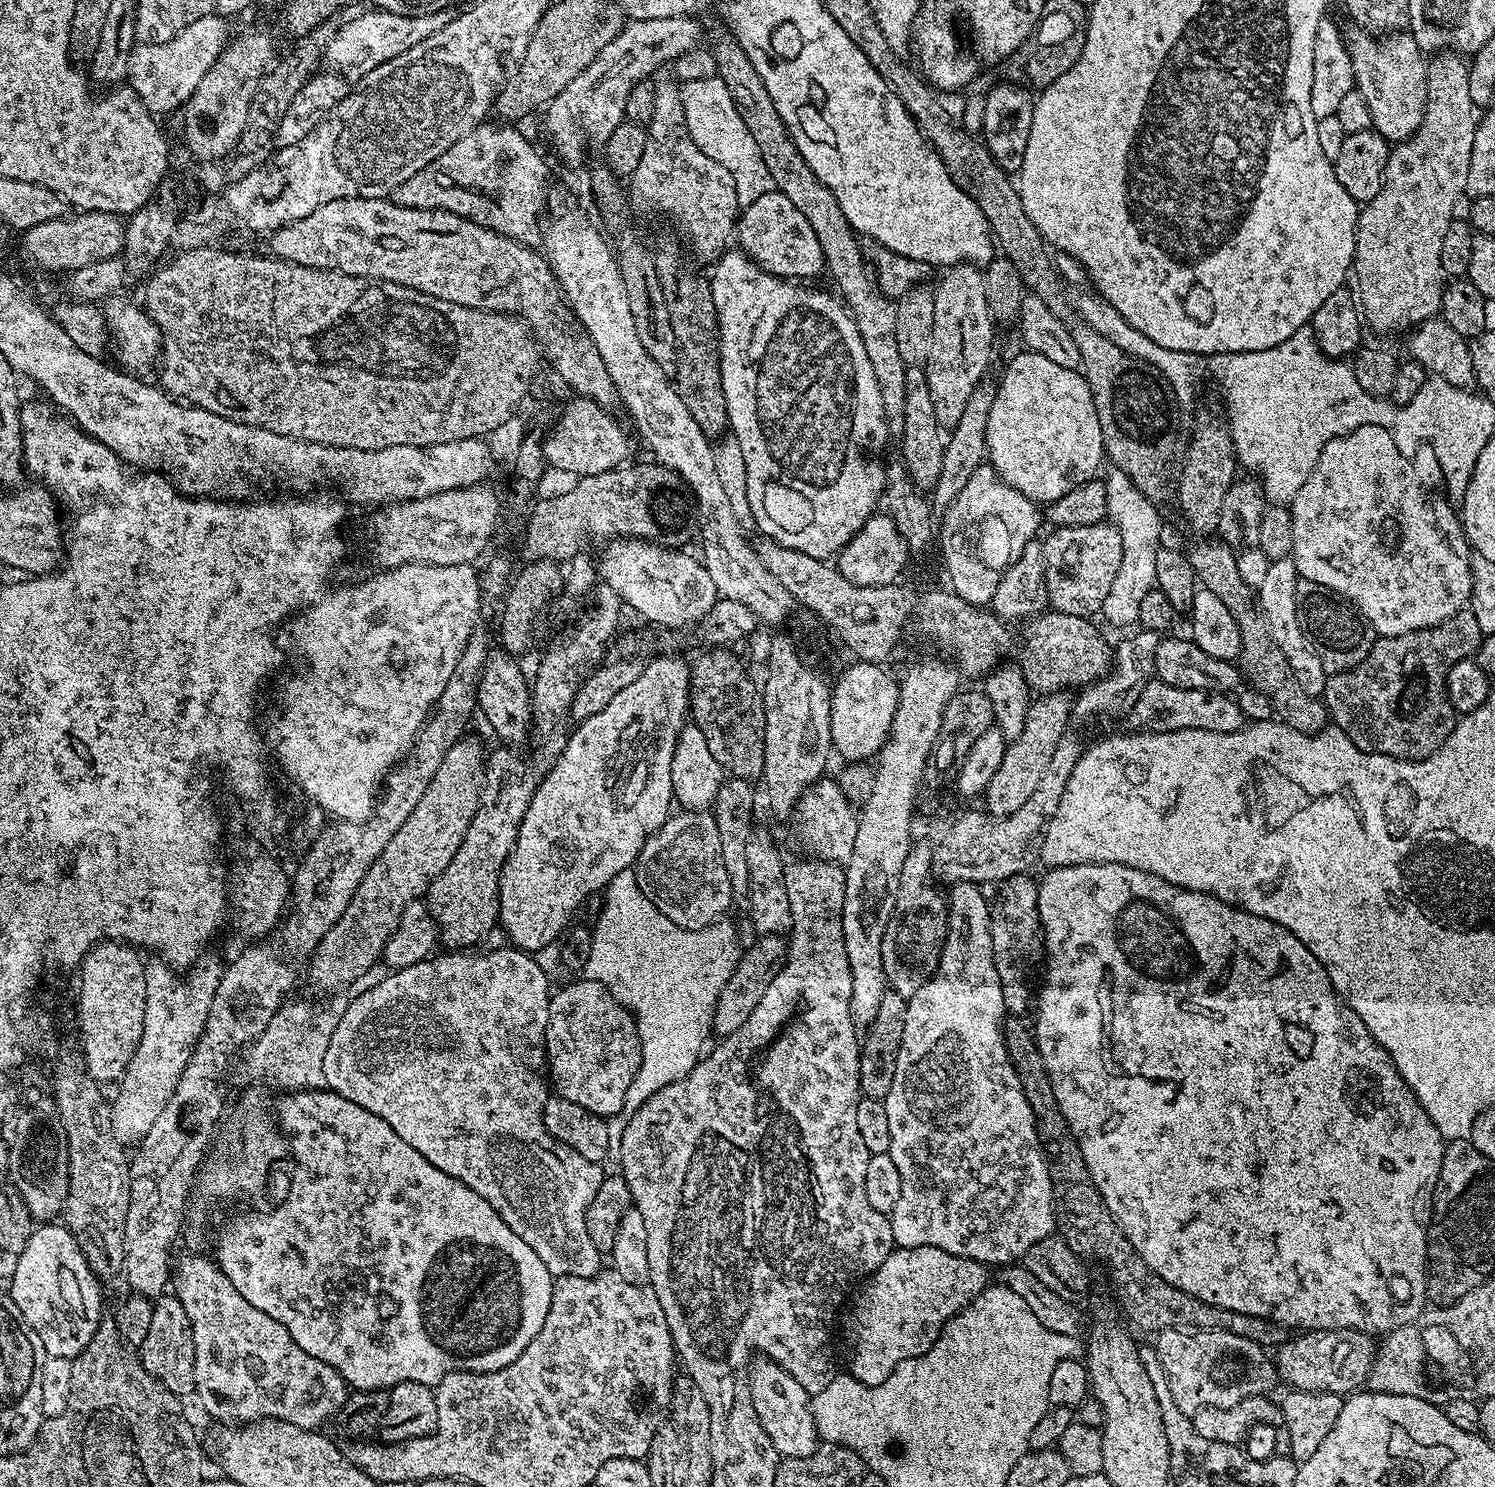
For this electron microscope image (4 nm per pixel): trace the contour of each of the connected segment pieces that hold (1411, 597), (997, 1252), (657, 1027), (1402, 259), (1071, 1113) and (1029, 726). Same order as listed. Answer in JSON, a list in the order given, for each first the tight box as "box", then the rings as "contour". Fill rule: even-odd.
[{"box":[1290,424,1472,637],"contour":[[[1367,424],[1345,436],[1335,436],[1326,442],[1306,486],[1298,490],[1290,505],[1294,530],[1290,559],[1296,563],[1299,579],[1318,582],[1349,600],[1377,637],[1433,628],[1472,599],[1472,556],[1461,517],[1448,499],[1445,485],[1435,484],[1437,469],[1428,468],[1420,476],[1412,459],[1398,450],[1392,432],[1382,426]],[[1387,520],[1400,527],[1400,541],[1393,552],[1380,541],[1380,527]]]},{"box":[883,882,1056,1266],"contour":[[[956,882],[951,887],[952,893],[949,891],[946,896],[948,933],[942,946],[940,961],[936,973],[912,996],[907,997],[906,1030],[902,1033],[902,1046],[898,1050],[898,1070],[894,1070],[894,1082],[890,1086],[890,1094],[886,1094],[883,1101],[887,1121],[890,1122],[890,1146],[887,1153],[890,1158],[894,1158],[894,1166],[898,1166],[898,1174],[902,1174],[902,1198],[898,1198],[898,1206],[894,1206],[890,1214],[892,1233],[897,1248],[934,1246],[938,1250],[946,1250],[946,1254],[977,1260],[985,1266],[993,1266],[992,1264],[1007,1266],[1023,1261],[1026,1250],[1030,1250],[1034,1242],[1042,1242],[1042,1238],[1056,1232],[1052,1179],[1048,1173],[1048,1161],[1045,1160],[1044,1150],[1040,1146],[1040,1136],[1036,1133],[1036,1119],[1030,1110],[1030,1102],[1026,1102],[1022,1082],[1006,1050],[1004,1041],[1006,1009],[998,970],[994,966],[990,904],[988,908],[988,900],[980,893],[983,891],[977,885]]]},{"box":[582,870,742,1114],"contour":[[[632,870],[614,877],[602,899],[604,905],[600,908],[600,917],[591,929],[590,958],[582,965],[582,972],[587,979],[603,984],[616,1002],[636,1017],[636,1033],[640,1039],[640,1069],[634,1082],[630,1082],[630,1090],[626,1090],[624,1103],[624,1112],[631,1114],[664,1086],[686,1078],[690,1070],[694,1070],[694,1066],[700,1063],[705,1051],[704,1043],[708,1036],[713,1035],[712,1019],[718,994],[722,994],[722,986],[730,982],[730,974],[734,974],[734,966],[740,961],[742,944],[736,941],[734,929],[720,928],[719,923],[691,932],[670,922],[670,918],[666,918],[666,914],[659,912],[654,902],[642,894],[636,873]]]},{"box":[1354,50,1478,332],"contour":[[[1447,50],[1433,55],[1427,61],[1428,66],[1428,97],[1426,98],[1426,110],[1418,130],[1409,140],[1401,140],[1388,153],[1386,170],[1384,171],[1384,185],[1378,190],[1378,194],[1370,201],[1367,201],[1359,209],[1356,217],[1356,259],[1354,261],[1354,280],[1356,276],[1356,288],[1358,293],[1358,304],[1362,309],[1363,319],[1376,332],[1401,332],[1409,330],[1421,324],[1424,320],[1433,319],[1440,311],[1440,299],[1444,293],[1445,281],[1442,279],[1440,270],[1440,251],[1442,250],[1442,234],[1446,234],[1446,226],[1454,218],[1452,212],[1459,202],[1460,196],[1465,195],[1466,174],[1470,174],[1470,150],[1474,150],[1474,130],[1478,119],[1477,109],[1470,98],[1470,78],[1468,77],[1469,65],[1463,55]]]},{"box":[1034,864,1446,1334],"contour":[[[1075,864],[1048,868],[1045,873],[1045,876],[1039,877],[1038,880],[1038,918],[1042,933],[1042,952],[1046,959],[1042,964],[1044,985],[1038,988],[1038,995],[1034,1000],[1036,1045],[1042,1054],[1042,1062],[1046,1062],[1046,1074],[1050,1074],[1050,1086],[1054,1086],[1058,1110],[1062,1110],[1062,1118],[1066,1118],[1072,1137],[1076,1139],[1076,1145],[1084,1159],[1084,1171],[1088,1179],[1094,1182],[1100,1199],[1106,1202],[1110,1214],[1120,1224],[1120,1229],[1124,1231],[1130,1246],[1134,1246],[1142,1262],[1146,1262],[1146,1266],[1150,1266],[1150,1270],[1154,1270],[1158,1278],[1170,1282],[1170,1286],[1186,1294],[1197,1296],[1202,1302],[1226,1310],[1238,1310],[1242,1314],[1265,1316],[1272,1323],[1288,1330],[1349,1328],[1369,1334],[1387,1334],[1415,1320],[1426,1304],[1428,1222],[1432,1218],[1432,1195],[1436,1189],[1438,1174],[1442,1170],[1446,1141],[1434,1126],[1434,1122],[1430,1122],[1426,1110],[1422,1110],[1418,1098],[1409,1090],[1406,1081],[1398,1074],[1386,1050],[1376,1042],[1370,1030],[1366,1030],[1362,1018],[1358,1018],[1358,1014],[1347,1008],[1336,995],[1322,962],[1318,962],[1318,958],[1314,958],[1314,954],[1310,954],[1310,950],[1302,946],[1302,942],[1292,931],[1278,922],[1270,922],[1266,918],[1250,914],[1243,908],[1237,908],[1205,892],[1179,888],[1178,885],[1166,882],[1149,872],[1134,870],[1121,864]]]},{"box":[982,691,1073,816],"contour":[[[1067,691],[1049,692],[1041,695],[1039,698],[1033,699],[1028,706],[1026,714],[1026,726],[1022,726],[1022,734],[1016,740],[1011,741],[1008,749],[1004,752],[1002,758],[1002,766],[998,766],[994,778],[990,778],[990,782],[984,788],[982,793],[983,807],[988,815],[1009,816],[1014,814],[1023,804],[1030,799],[1030,794],[1034,794],[1035,788],[1038,786],[1042,774],[1046,771],[1046,765],[1050,763],[1050,754],[1054,754],[1054,746],[1058,746],[1058,738],[1062,738],[1065,732],[1069,731],[1070,717],[1072,716],[1073,697]]]}]

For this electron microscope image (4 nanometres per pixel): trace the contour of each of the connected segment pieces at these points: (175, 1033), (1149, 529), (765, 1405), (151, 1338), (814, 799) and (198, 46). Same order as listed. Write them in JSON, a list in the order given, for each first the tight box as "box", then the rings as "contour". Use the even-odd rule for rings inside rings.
[{"box":[111,956,223,1146],"contour":[[[204,956],[187,971],[186,980],[176,980],[175,971],[167,963],[150,962],[145,965],[146,999],[142,1036],[120,1080],[118,1087],[121,1090],[111,1103],[113,1136],[123,1146],[138,1144],[170,1100],[170,1094],[174,1092],[178,1078],[205,1028],[223,969],[222,962],[220,964],[216,959]]]},{"box":[1102,470,1162,625],"contour":[[[1112,470],[1109,476],[1103,477],[1103,481],[1108,495],[1108,520],[1122,534],[1122,566],[1118,566],[1118,575],[1110,586],[1110,594],[1106,594],[1102,616],[1112,624],[1135,625],[1142,598],[1146,598],[1149,590],[1156,587],[1154,558],[1162,547],[1160,512],[1156,509],[1159,507],[1143,496],[1124,472]]]},{"box":[748,1355,818,1458],"contour":[[[757,1355],[748,1365],[750,1397],[753,1399],[754,1411],[762,1429],[766,1430],[774,1449],[784,1458],[806,1458],[814,1454],[818,1447],[816,1423],[812,1417],[810,1393],[802,1388],[797,1379],[767,1358]]]},{"box":[138,1292,195,1398],"contour":[[[165,1292],[153,1301],[149,1333],[143,1338],[143,1344],[138,1349],[141,1364],[145,1370],[156,1380],[160,1380],[167,1389],[181,1398],[190,1396],[195,1391],[194,1382],[194,1344],[193,1334],[190,1330],[190,1320],[186,1315],[185,1307],[181,1300],[173,1293]]]},{"box":[794,779,858,865],"contour":[[[821,779],[812,785],[807,792],[800,795],[794,809],[796,828],[804,839],[813,857],[829,860],[832,864],[845,865],[850,854],[854,854],[854,838],[858,835],[858,812],[842,794],[839,783],[835,779]]]},{"box":[128,16,230,114],"contour":[[[207,16],[206,18],[198,18],[198,22],[190,22],[190,26],[186,26],[178,35],[170,38],[170,42],[162,42],[161,44],[137,43],[136,47],[132,49],[128,80],[130,87],[136,91],[140,101],[153,114],[175,113],[188,101],[190,94],[194,94],[198,82],[202,82],[202,78],[206,78],[210,66],[214,66],[214,62],[224,53],[225,46],[230,43],[228,24],[229,21],[223,16]]]}]

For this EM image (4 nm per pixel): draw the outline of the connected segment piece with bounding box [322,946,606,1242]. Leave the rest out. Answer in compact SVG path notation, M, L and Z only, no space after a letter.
M517 947L478 951L456 950L446 954L450 956L437 955L414 966L397 968L366 994L351 997L344 1005L330 1046L326 1046L326 1058L322 1058L324 1084L354 1106L378 1114L402 1142L410 1142L426 1162L434 1162L446 1174L488 1174L488 1156L484 1156L488 1136L492 1132L524 1136L552 1164L552 1172L564 1168L564 1176L576 1180L576 1236L570 1236L570 1240L580 1242L580 1236L586 1234L586 1210L594 1202L606 1172L582 1154L557 1146L544 1126L544 1104L550 1088L528 1056L544 1056L549 973L540 967L535 955Z

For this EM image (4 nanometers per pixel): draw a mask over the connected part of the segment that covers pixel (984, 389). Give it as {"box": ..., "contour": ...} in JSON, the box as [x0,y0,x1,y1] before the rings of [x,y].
{"box":[930,378,997,514],"contour":[[[985,378],[974,386],[974,394],[966,401],[966,410],[962,418],[958,418],[956,427],[951,429],[947,437],[944,453],[942,454],[942,474],[938,474],[938,482],[930,490],[930,503],[933,513],[943,514],[966,490],[966,482],[974,478],[974,470],[978,470],[985,463],[988,455],[988,443],[986,442],[986,422],[990,422],[990,406],[994,406],[994,394],[997,381]]]}

